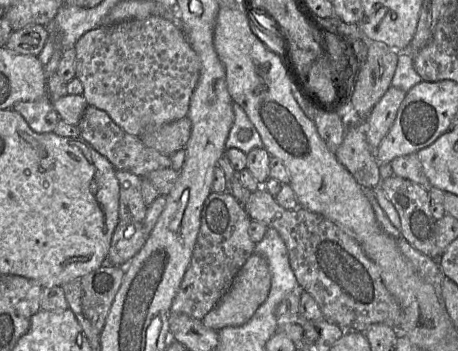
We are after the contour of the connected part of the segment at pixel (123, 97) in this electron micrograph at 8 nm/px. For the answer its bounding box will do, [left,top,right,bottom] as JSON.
[75,16,200,137]

